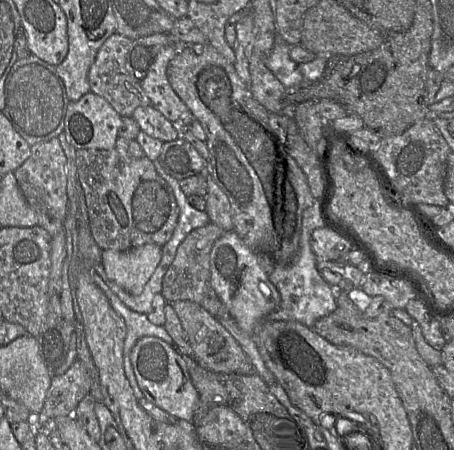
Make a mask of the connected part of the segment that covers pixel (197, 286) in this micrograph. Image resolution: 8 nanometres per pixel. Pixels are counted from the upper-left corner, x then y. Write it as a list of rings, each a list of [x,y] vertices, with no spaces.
[[[209,222],[205,226],[191,231],[185,237],[178,246],[175,258],[163,277],[161,295],[167,303],[179,300],[191,301],[205,308],[218,320],[232,318],[229,310],[210,284],[210,252],[223,232],[218,225]]]

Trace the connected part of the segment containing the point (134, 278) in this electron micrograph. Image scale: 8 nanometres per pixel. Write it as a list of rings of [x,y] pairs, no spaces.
[[[146,244],[126,251],[104,250],[102,265],[107,277],[127,293],[138,296],[162,258],[162,247]]]

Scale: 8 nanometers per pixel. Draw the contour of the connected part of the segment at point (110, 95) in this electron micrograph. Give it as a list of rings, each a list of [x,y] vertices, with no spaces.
[[[113,33],[99,48],[95,60],[88,71],[90,92],[103,97],[122,117],[132,116],[139,106],[151,105],[149,98],[138,82],[126,69],[126,54],[131,39],[119,33]]]

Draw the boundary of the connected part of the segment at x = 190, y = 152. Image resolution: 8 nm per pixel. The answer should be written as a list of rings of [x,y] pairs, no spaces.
[[[183,138],[163,143],[158,161],[179,182],[193,175],[205,174],[207,161]]]

